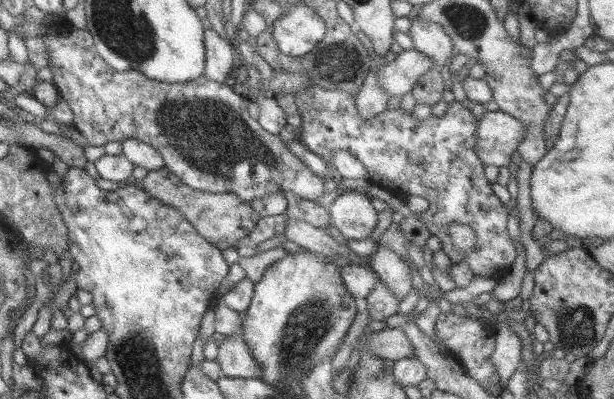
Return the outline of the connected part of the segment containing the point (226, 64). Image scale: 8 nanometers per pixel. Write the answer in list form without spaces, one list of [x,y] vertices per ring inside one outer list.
[[[206,29],[202,35],[202,47],[204,47],[204,69],[202,76],[209,81],[223,83],[232,70],[233,39],[223,39],[214,31]]]

